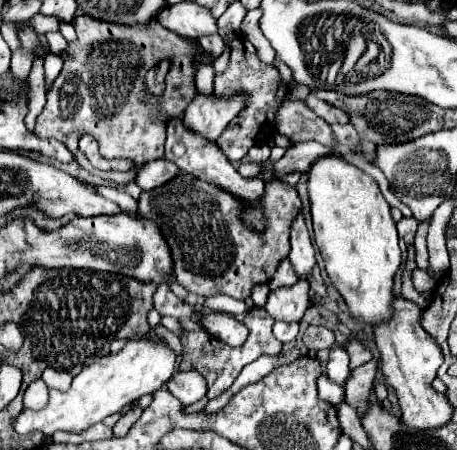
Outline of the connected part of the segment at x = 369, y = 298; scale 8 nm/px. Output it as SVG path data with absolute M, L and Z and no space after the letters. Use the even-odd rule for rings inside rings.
M341 156L319 158L309 170L309 200L313 216L313 234L315 244L325 260L325 270L331 284L343 296L349 314L367 326L379 326L389 322L393 316L395 300L395 274L401 266L401 248L395 222L389 214L389 204L385 202L377 182L363 170L347 164Z

